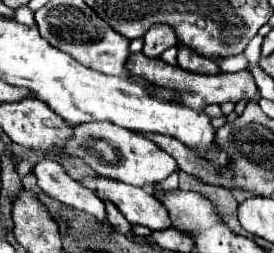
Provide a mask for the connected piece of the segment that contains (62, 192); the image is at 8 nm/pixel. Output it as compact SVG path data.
M44 159L34 167L34 175L38 179L38 187L58 199L64 205L82 209L86 213L96 215L100 221L106 221L106 211L104 211L104 203L86 187L82 187L78 181L74 181L62 167L62 163L52 161L52 159Z

